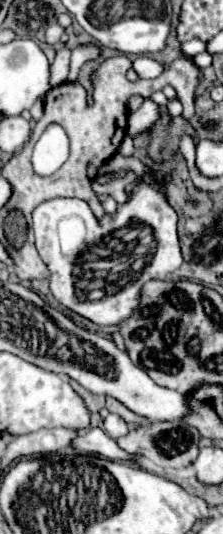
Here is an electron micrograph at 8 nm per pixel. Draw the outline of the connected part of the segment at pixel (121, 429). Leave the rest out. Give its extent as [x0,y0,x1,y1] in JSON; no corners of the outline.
[105,414,129,438]

